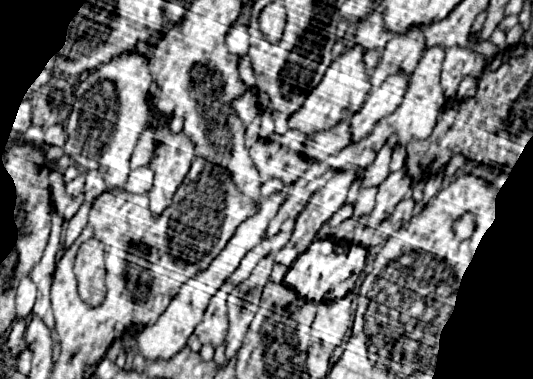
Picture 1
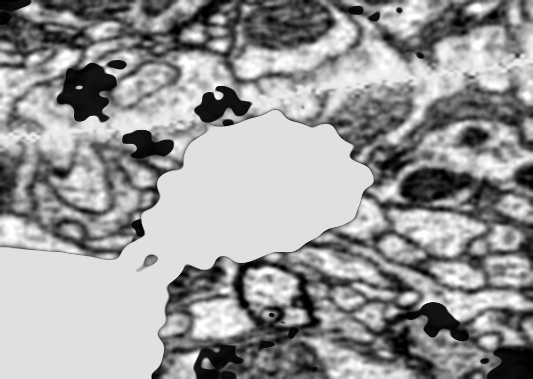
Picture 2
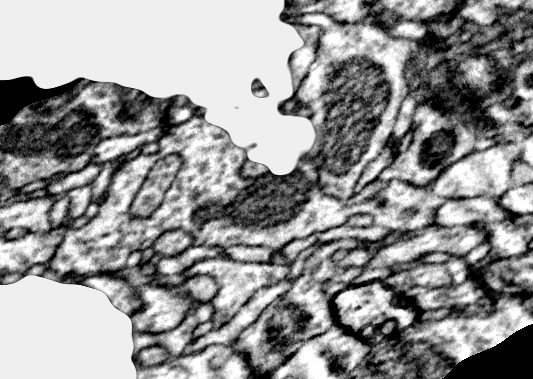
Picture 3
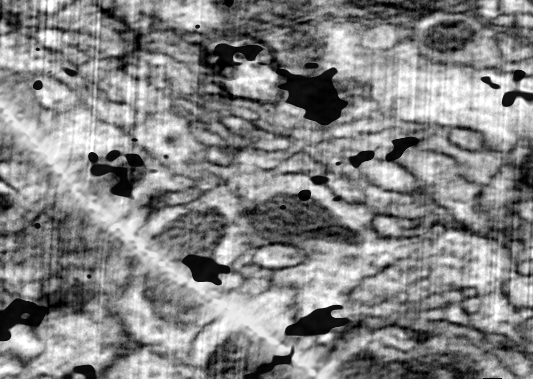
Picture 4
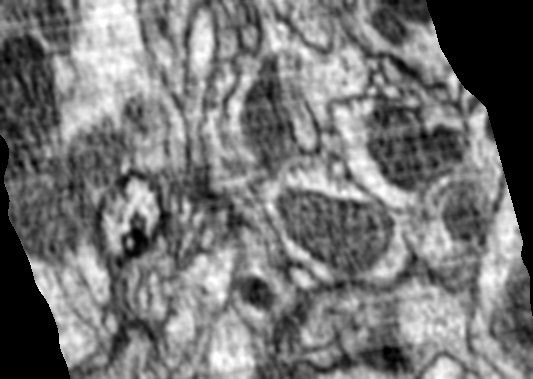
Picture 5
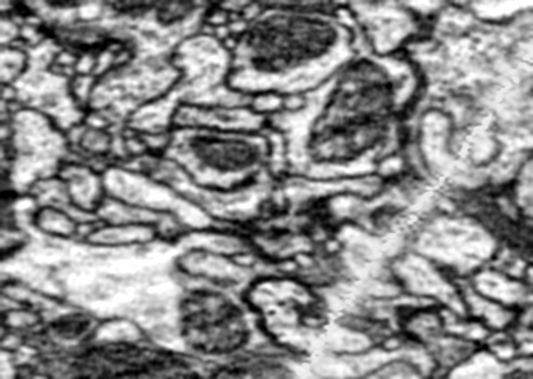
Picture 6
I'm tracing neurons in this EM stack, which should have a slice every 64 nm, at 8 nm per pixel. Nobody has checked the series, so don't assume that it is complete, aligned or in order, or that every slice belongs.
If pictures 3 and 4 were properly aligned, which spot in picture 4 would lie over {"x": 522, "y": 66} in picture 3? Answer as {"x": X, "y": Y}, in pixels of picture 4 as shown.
{"x": 17, "y": 228}

